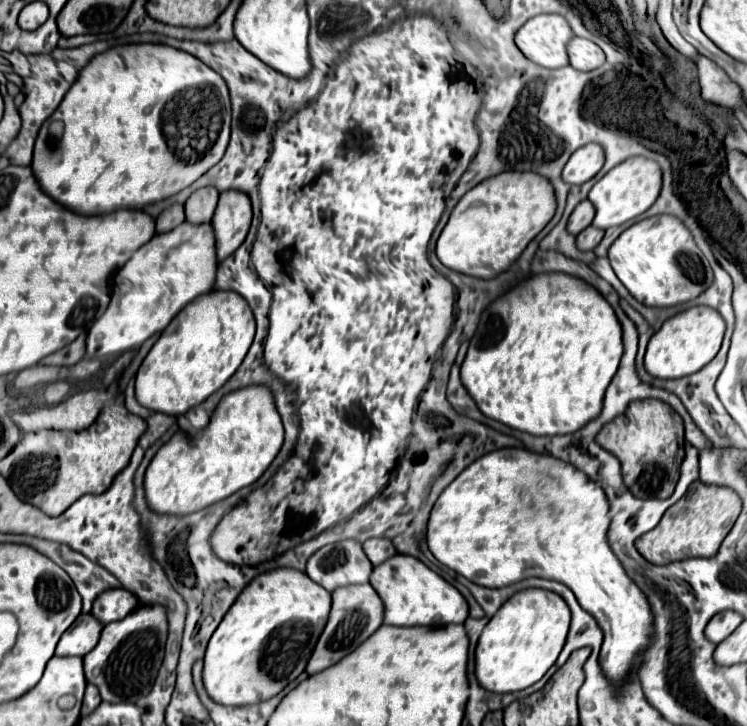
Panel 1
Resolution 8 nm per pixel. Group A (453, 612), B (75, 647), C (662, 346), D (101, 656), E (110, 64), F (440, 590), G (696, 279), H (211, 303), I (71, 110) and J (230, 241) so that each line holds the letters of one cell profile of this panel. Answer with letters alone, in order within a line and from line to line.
A F
B
C
D
E I
G
H
J

